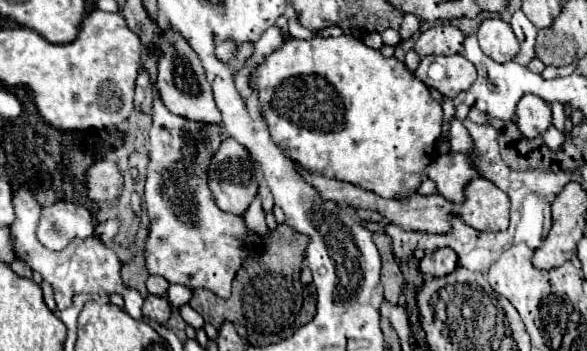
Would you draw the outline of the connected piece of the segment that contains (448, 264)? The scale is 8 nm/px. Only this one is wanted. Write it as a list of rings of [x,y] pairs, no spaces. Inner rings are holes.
[[[440,248],[420,260],[420,272],[428,276],[446,276],[458,266],[458,256],[452,248]]]

